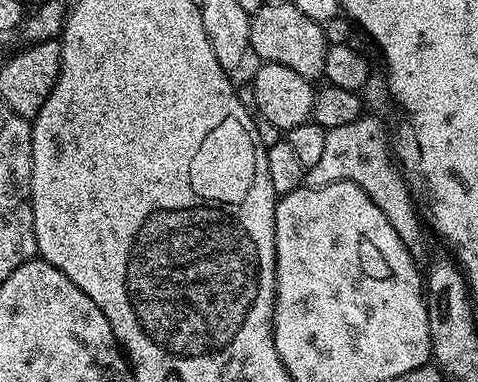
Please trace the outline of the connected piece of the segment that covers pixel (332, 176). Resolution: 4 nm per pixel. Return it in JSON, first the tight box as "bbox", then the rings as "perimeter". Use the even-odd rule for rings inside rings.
{"bbox":[304,114,432,272],"perimeter":[[[369,114],[362,115],[352,124],[341,125],[327,131],[324,155],[304,177],[304,185],[325,187],[337,182],[357,184],[381,209],[389,224],[396,229],[397,236],[405,244],[406,250],[413,257],[413,262],[421,272],[425,272],[431,263],[432,255],[425,234],[421,228],[415,209],[415,200],[410,186],[403,178],[393,157],[389,138],[386,138],[382,122]]]}

